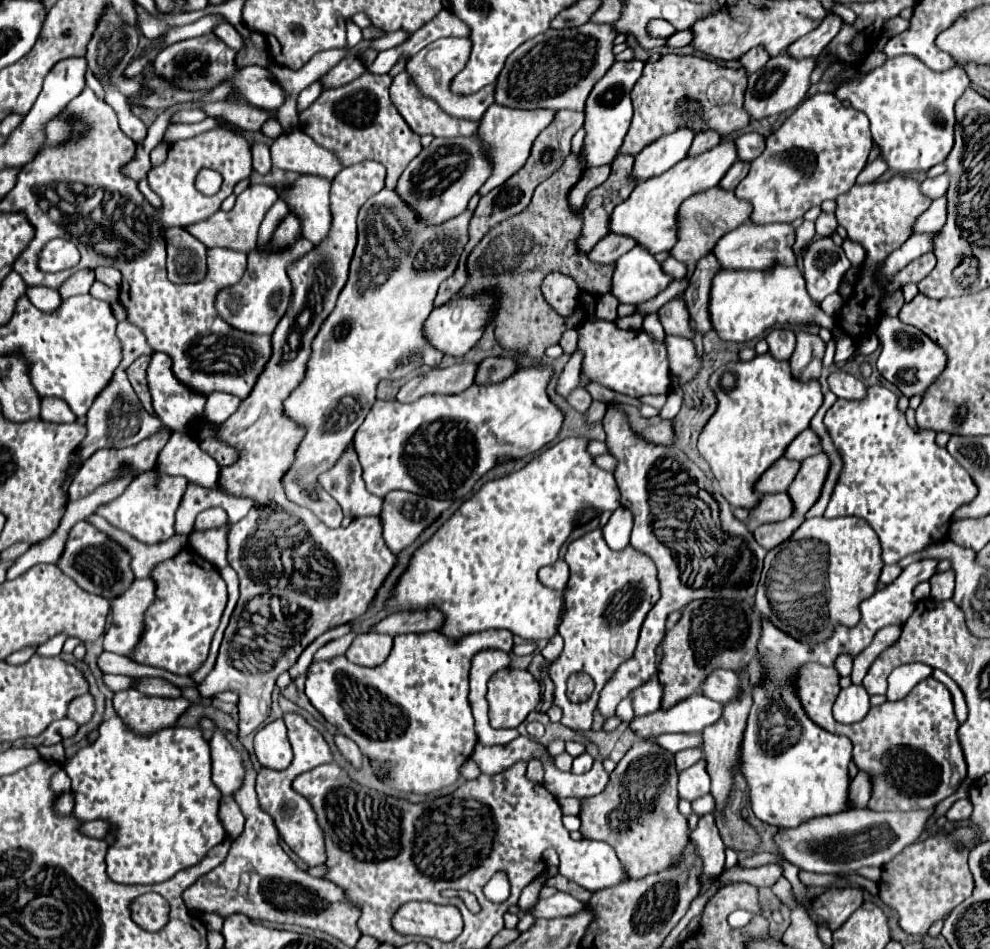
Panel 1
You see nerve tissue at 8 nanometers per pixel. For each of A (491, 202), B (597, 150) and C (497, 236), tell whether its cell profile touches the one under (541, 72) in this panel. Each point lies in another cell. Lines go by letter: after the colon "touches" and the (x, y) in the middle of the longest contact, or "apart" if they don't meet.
A: touches (570, 109)
B: touches (595, 84)
C: apart

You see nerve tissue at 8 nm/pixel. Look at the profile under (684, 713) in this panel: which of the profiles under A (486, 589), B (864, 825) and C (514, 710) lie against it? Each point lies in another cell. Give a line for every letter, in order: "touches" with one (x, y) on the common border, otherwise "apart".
A: apart
B: apart
C: apart

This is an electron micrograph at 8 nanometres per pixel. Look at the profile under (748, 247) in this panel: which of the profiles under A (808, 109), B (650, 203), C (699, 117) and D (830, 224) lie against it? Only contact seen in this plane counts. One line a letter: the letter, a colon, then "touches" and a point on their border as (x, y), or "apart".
A: touches (769, 223)
B: apart
C: apart
D: apart

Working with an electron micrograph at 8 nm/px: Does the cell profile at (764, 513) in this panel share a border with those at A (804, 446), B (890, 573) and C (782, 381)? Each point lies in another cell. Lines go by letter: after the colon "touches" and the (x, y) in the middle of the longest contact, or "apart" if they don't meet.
A: apart
B: apart
C: touches (757, 504)

